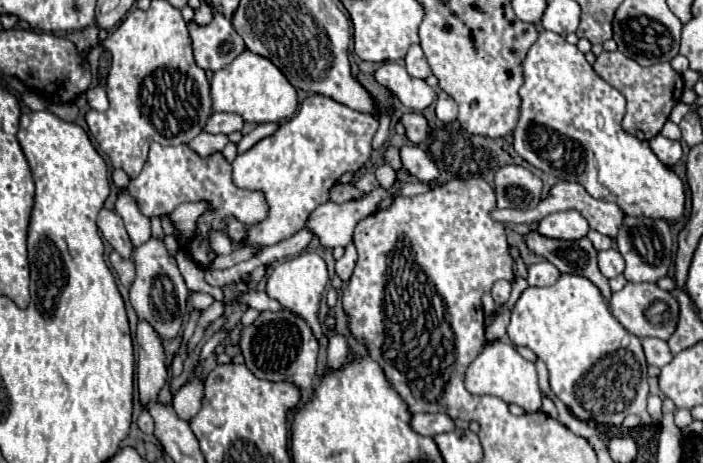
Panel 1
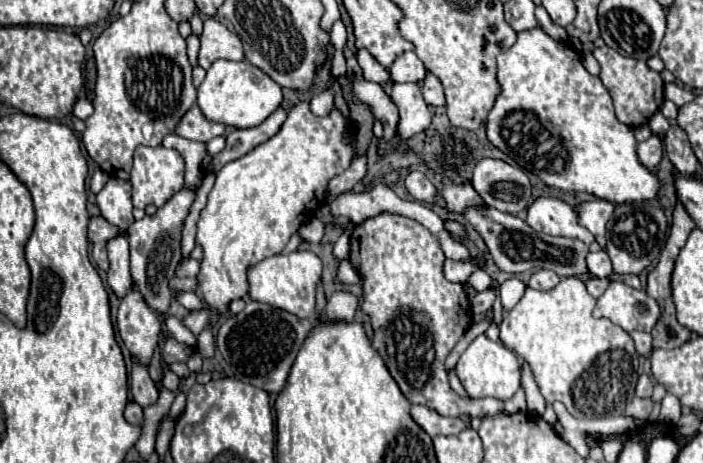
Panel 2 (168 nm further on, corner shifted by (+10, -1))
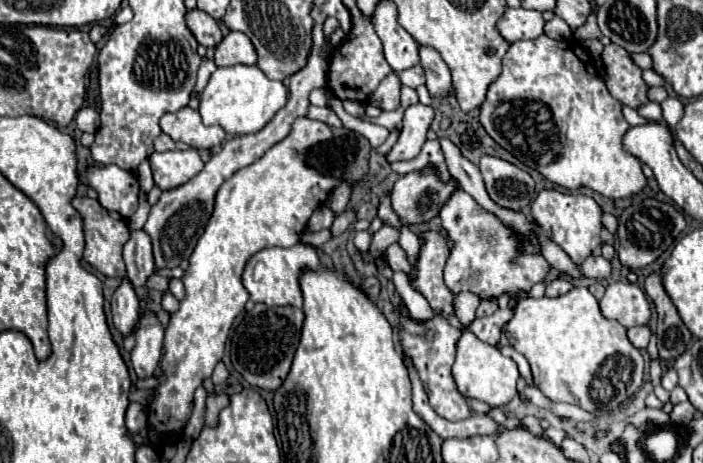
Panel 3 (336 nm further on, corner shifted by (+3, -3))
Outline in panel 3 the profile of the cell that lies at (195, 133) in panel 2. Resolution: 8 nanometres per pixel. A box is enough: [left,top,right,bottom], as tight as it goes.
[160,107,226,147]

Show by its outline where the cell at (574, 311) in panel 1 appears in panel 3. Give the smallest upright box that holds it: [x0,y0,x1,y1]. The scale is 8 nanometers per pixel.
[506,287,644,413]

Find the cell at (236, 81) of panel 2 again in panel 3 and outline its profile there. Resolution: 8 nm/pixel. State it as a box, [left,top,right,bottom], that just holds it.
[198,65,288,135]

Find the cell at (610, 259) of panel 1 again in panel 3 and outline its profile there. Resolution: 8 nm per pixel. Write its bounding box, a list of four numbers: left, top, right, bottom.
[580,255,610,279]

